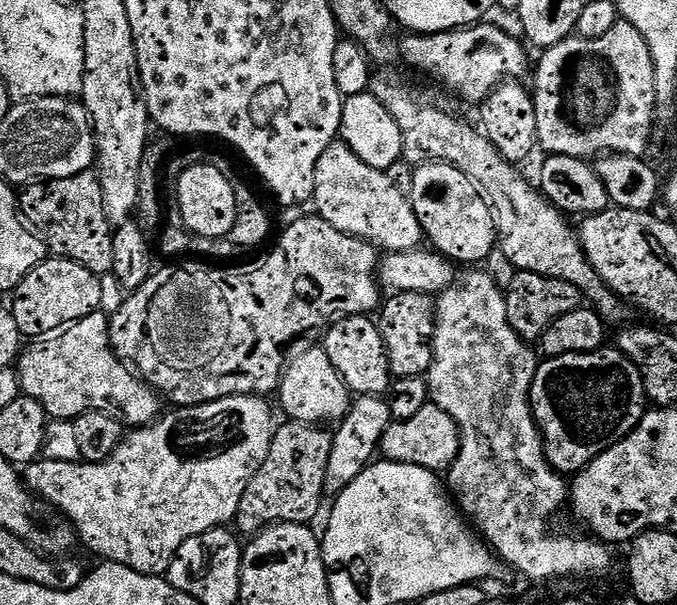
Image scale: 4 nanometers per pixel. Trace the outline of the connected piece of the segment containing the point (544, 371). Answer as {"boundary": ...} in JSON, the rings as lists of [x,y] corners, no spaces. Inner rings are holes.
{"boundary":[[[616,346],[598,352],[549,356],[536,365],[532,416],[544,437],[544,453],[560,474],[579,474],[588,463],[640,425],[646,411],[644,383],[636,364]]]}

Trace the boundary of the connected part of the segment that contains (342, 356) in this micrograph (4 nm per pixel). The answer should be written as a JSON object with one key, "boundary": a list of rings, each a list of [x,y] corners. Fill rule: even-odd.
{"boundary":[[[367,315],[347,316],[337,320],[328,329],[325,329],[322,347],[332,360],[336,370],[341,374],[351,393],[355,395],[383,395],[389,391],[394,380],[392,368],[388,365],[390,348],[386,337]]]}

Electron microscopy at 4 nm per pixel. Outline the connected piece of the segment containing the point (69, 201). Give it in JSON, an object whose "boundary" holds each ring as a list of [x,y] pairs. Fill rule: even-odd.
{"boundary":[[[95,171],[79,172],[61,180],[29,182],[23,185],[19,193],[18,207],[53,257],[78,262],[101,278],[112,272],[114,225],[108,221],[100,177]]]}

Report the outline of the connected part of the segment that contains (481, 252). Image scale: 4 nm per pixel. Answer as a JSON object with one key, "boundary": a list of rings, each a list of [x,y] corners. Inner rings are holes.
{"boundary":[[[424,162],[417,168],[420,169],[412,176],[410,199],[425,237],[432,239],[431,247],[453,262],[476,264],[486,259],[497,247],[498,233],[494,209],[480,185],[453,164]],[[428,188],[432,188],[429,196]]]}

